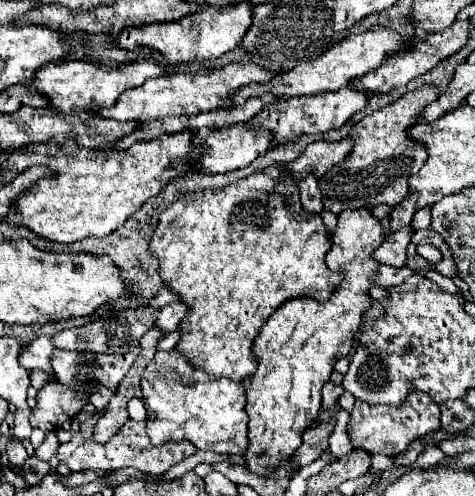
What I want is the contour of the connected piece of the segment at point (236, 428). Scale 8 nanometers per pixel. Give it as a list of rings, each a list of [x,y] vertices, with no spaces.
[[[157,351],[149,367],[141,375],[141,391],[143,399],[149,405],[149,437],[153,443],[165,441],[181,441],[189,439],[197,449],[209,449],[213,453],[227,453],[227,455],[245,455],[245,447],[249,447],[247,439],[247,421],[245,415],[245,399],[247,389],[245,383],[237,383],[235,379],[209,379],[201,367],[189,367],[189,359],[181,355],[181,351]]]

